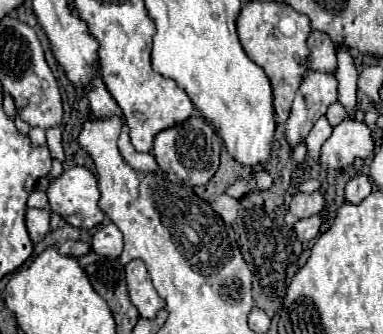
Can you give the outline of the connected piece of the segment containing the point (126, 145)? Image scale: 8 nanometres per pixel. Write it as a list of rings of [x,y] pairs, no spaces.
[[[123,123],[123,131],[121,131],[121,137],[119,137],[119,151],[123,155],[123,159],[133,167],[133,169],[139,169],[139,171],[155,171],[159,173],[159,167],[153,159],[153,155],[149,153],[137,153],[129,141],[129,131],[127,131],[127,125]]]

